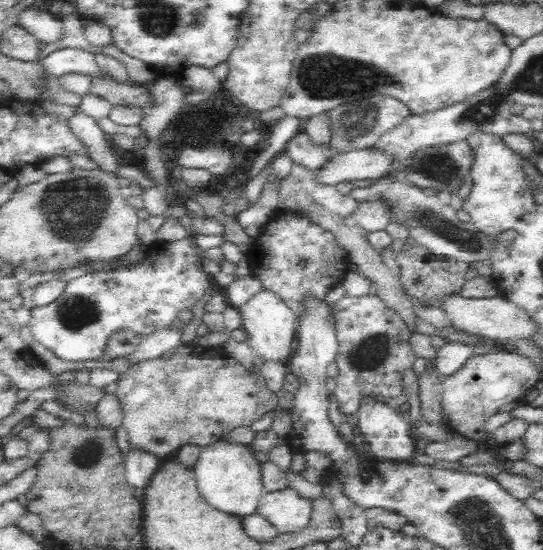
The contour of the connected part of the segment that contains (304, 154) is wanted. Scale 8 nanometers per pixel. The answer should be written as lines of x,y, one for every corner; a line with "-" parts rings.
299,132
291,138
286,145
285,153
293,163
299,164
312,172
321,168
331,158
331,155
335,154
334,150
329,151
325,147
313,145
303,132

